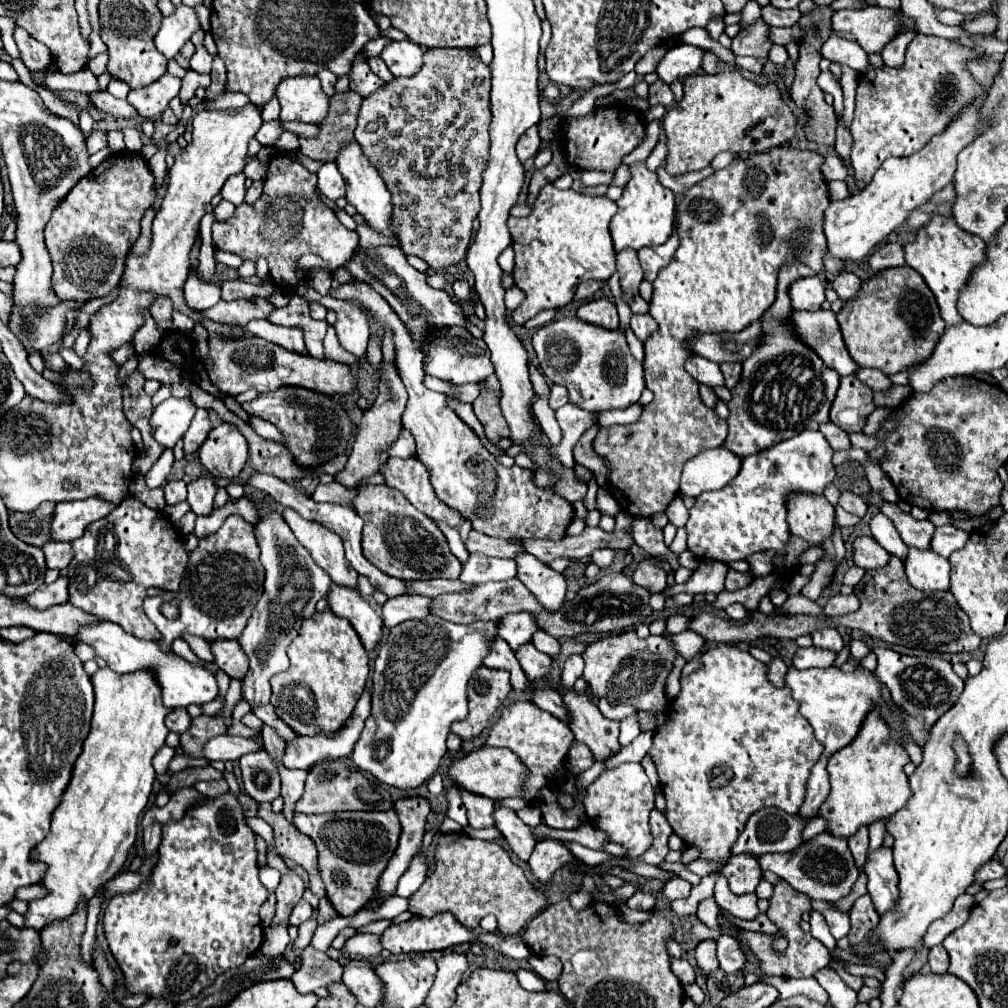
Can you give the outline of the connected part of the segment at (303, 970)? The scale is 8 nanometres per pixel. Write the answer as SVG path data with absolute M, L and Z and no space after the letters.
M308 946L302 954L302 966L294 972L290 980L300 994L310 994L320 986L340 982L342 966L338 964L338 960L332 960L324 952L318 952Z

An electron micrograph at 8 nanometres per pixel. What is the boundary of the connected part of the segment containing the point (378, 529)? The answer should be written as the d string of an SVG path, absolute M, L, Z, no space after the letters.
M360 484L358 494L350 502L356 514L364 520L362 552L384 574L402 580L432 580L458 578L462 572L460 560L450 552L444 534L434 520L416 510L398 490L382 484Z

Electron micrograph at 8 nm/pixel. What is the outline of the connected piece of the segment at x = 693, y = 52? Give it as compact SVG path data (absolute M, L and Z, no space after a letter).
M688 44L674 46L672 50L666 52L666 56L660 60L656 74L664 84L672 84L674 80L682 80L686 76L692 76L694 72L700 70L704 50Z

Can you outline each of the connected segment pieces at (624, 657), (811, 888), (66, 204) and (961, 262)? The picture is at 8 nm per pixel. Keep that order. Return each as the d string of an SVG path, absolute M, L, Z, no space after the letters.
M634 630L622 632L618 636L606 636L586 646L582 658L586 662L582 678L588 682L588 688L594 696L606 696L610 702L632 704L638 710L648 710L660 714L668 706L664 696L664 682L672 672L678 652L666 636L648 636L638 638Z
M820 834L812 842L802 844L792 854L764 854L758 856L758 864L762 870L770 870L784 878L794 890L806 894L812 900L838 902L844 898L852 884L858 878L858 868L854 866L854 858L848 850L846 838L834 838L830 834Z
M118 152L94 168L58 204L46 224L46 248L52 260L52 290L60 300L108 296L124 274L124 260L140 236L140 218L154 204L154 178L138 154Z
M934 214L934 218L930 218L930 222L926 226L916 230L914 242L908 242L904 246L906 264L910 268L914 268L926 280L928 288L936 296L944 322L950 326L962 322L962 316L956 310L956 300L958 300L960 288L968 282L972 268L976 268L978 264L984 262L984 258L986 258L984 248L986 248L986 244L982 238L962 230L954 222L954 218L938 218L938 214Z

